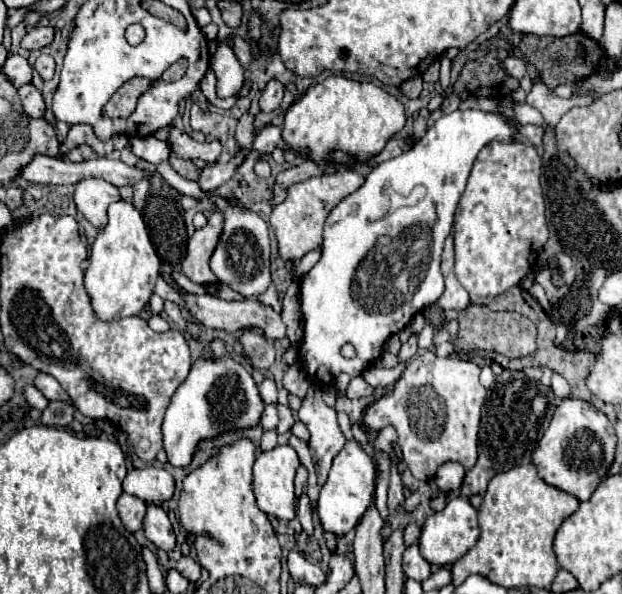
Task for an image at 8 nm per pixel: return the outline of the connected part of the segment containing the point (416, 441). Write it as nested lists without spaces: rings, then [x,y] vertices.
[[[425,351],[407,363],[401,379],[389,393],[365,409],[363,427],[367,433],[379,433],[387,425],[393,425],[409,471],[415,479],[427,481],[449,459],[459,461],[465,469],[475,465],[485,395],[487,391],[479,383],[479,367],[475,363],[457,357],[439,359],[435,353]]]

